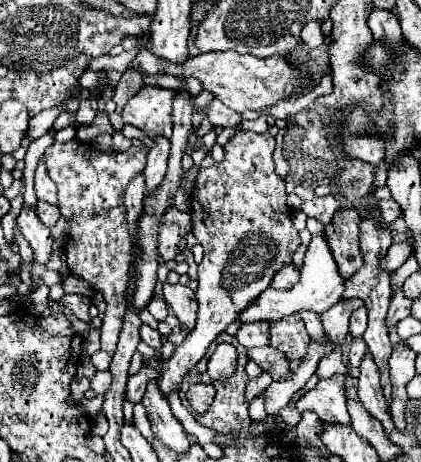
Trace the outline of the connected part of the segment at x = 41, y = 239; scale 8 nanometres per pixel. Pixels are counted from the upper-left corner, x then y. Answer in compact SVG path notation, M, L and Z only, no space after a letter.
M24 203L20 215L16 217L16 225L24 235L24 239L30 243L30 247L34 249L34 259L48 261L52 253L52 237L50 237L50 229L38 219L36 209Z

